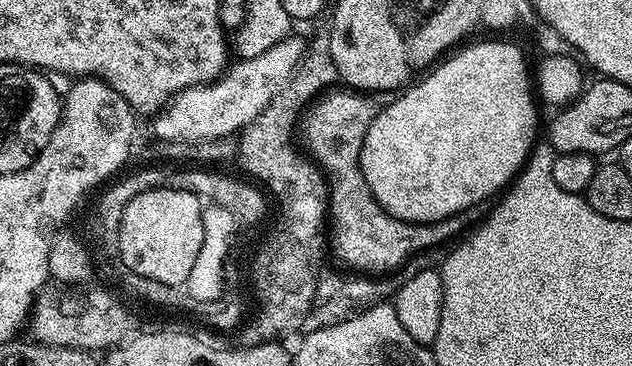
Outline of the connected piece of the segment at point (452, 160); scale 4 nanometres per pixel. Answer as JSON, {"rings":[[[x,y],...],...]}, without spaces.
{"rings":[[[472,43],[465,45],[470,45],[470,47],[462,46],[460,50],[453,53],[458,53],[458,55],[450,54],[444,61],[438,62],[428,74],[421,77],[426,77],[426,79],[418,78],[412,86],[398,94],[402,94],[398,99],[391,100],[386,107],[382,106],[371,121],[371,125],[367,129],[367,135],[363,137],[361,172],[375,197],[375,201],[379,201],[381,208],[387,213],[391,213],[391,217],[402,219],[408,223],[434,223],[435,221],[443,221],[463,209],[471,209],[471,205],[479,205],[492,200],[491,197],[497,190],[500,192],[510,186],[511,180],[524,167],[530,150],[538,138],[538,136],[536,137],[537,107],[533,104],[535,91],[531,86],[531,67],[525,64],[524,53],[513,43]]]}

